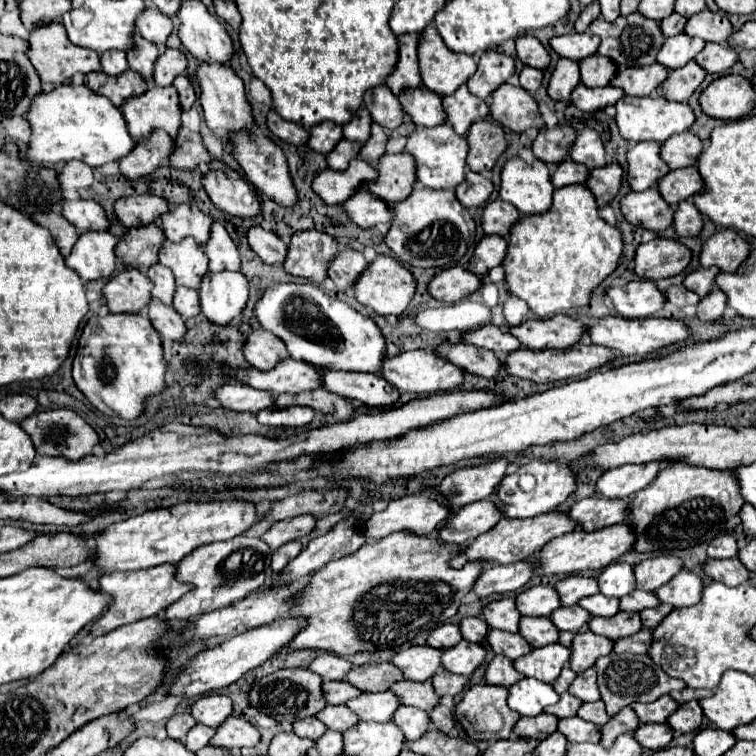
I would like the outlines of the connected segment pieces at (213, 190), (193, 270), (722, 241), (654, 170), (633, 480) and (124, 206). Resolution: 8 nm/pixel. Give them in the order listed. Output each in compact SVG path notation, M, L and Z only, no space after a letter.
M209 171L201 179L209 199L233 217L255 217L259 213L259 199L251 183L243 179L229 179L225 171Z
M185 237L179 243L165 241L159 249L159 263L173 271L177 285L191 289L199 287L201 275L205 275L207 271L205 253L193 237Z
M723 229L711 235L701 249L699 263L701 267L719 267L721 271L733 273L749 255L749 245L733 229Z
M635 143L627 151L627 183L633 191L645 191L647 187L653 187L657 179L667 173L669 167L659 159L659 143Z
M659 461L643 463L643 465L621 465L609 469L597 481L597 495L603 495L607 499L631 497L633 493L651 485L659 475L659 471L661 471Z
M157 195L121 197L113 205L113 213L115 213L117 221L123 223L127 229L153 223L165 211L167 211L167 201Z

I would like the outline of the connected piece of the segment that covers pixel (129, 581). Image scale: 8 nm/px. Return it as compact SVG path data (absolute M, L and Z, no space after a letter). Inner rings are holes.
M165 563L161 567L151 567L149 571L125 571L125 573L111 573L109 583L107 575L101 577L101 591L109 593L113 597L113 605L93 623L91 635L99 637L105 635L117 627L129 625L133 621L145 619L159 615L163 609L167 609L171 603L175 603L181 595L189 591L189 583L177 581L177 565L175 563Z

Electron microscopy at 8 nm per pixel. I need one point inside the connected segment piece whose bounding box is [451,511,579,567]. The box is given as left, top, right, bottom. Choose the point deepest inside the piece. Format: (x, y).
(512, 539)

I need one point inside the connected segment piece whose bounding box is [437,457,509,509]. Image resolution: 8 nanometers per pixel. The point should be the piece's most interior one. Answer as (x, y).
(464, 486)

